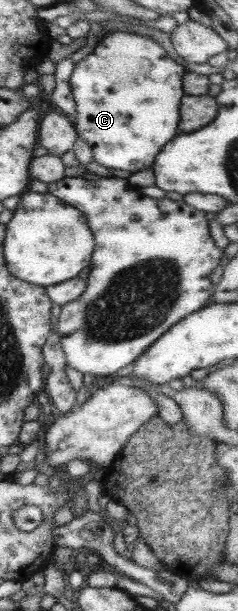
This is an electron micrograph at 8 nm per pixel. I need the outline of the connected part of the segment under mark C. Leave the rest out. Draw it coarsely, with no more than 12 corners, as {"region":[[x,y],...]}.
{"region":[[151,38],[74,63],[78,137],[108,169],[179,134],[187,71]]}

